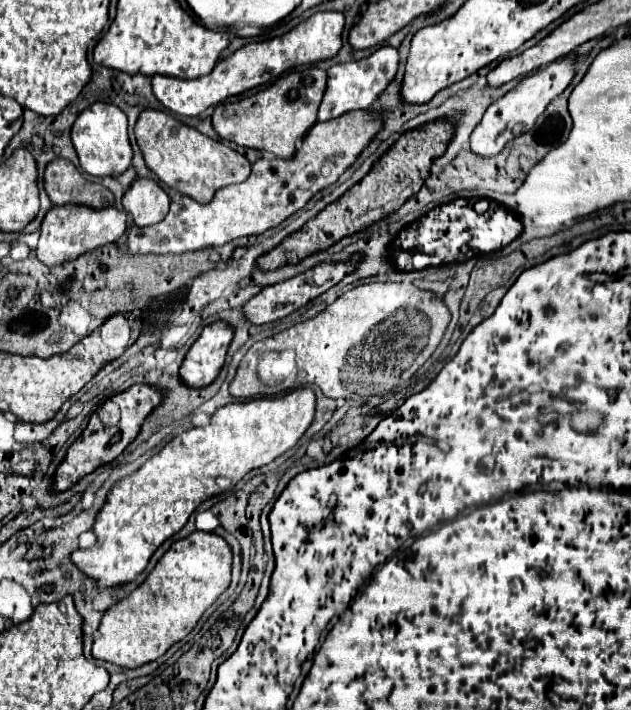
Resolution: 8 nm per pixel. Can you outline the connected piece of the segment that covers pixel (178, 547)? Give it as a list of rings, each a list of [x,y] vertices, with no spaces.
[[[194,531],[186,539],[178,539],[146,581],[104,613],[94,635],[92,657],[124,669],[134,669],[162,657],[196,627],[202,613],[228,589],[230,571],[232,549],[220,535]]]

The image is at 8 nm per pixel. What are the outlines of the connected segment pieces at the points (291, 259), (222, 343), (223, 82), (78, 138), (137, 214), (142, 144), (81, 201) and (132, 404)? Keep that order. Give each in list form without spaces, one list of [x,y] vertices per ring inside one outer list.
[[[450,121],[428,123],[420,129],[402,133],[400,139],[384,153],[384,157],[380,157],[380,161],[376,161],[376,165],[372,167],[372,173],[368,173],[368,177],[364,177],[360,183],[356,183],[352,189],[348,189],[340,199],[336,199],[326,209],[322,209],[314,219],[304,223],[304,227],[300,227],[296,233],[288,235],[278,247],[274,247],[272,251],[258,257],[256,267],[260,271],[276,271],[290,263],[298,265],[302,259],[306,259],[318,251],[326,251],[328,247],[338,243],[342,237],[364,231],[372,223],[398,211],[408,197],[412,197],[414,193],[420,191],[426,177],[430,175],[432,159],[444,155],[450,139],[452,139],[452,123]]]
[[[226,323],[204,327],[180,365],[180,381],[190,389],[204,389],[206,385],[210,385],[224,365],[230,341],[232,329]]]
[[[320,11],[314,13],[310,19],[294,27],[282,37],[274,37],[270,41],[260,41],[260,43],[248,43],[240,47],[236,53],[224,57],[218,61],[214,71],[210,75],[198,77],[198,79],[174,79],[166,75],[154,75],[152,77],[152,89],[156,99],[172,113],[186,115],[186,117],[196,117],[202,111],[206,111],[212,105],[222,103],[224,99],[232,95],[240,95],[252,87],[264,85],[270,79],[278,77],[280,73],[288,71],[290,67],[296,65],[306,65],[322,59],[334,57],[340,47],[342,47],[342,29],[344,29],[344,15],[338,11]]]
[[[94,103],[84,109],[72,127],[72,143],[76,147],[80,167],[94,177],[114,177],[124,173],[132,163],[132,147],[126,131],[126,113],[116,105]]]
[[[136,179],[122,197],[124,209],[134,217],[138,227],[160,223],[170,211],[170,197],[152,179]]]
[[[144,109],[134,127],[136,141],[140,151],[144,153],[146,165],[150,171],[158,175],[162,183],[188,195],[200,203],[208,203],[220,187],[242,183],[250,175],[250,161],[224,145],[222,141],[210,139],[200,131],[176,121],[172,115],[156,109]]]
[[[64,159],[48,163],[44,171],[44,189],[54,205],[86,205],[92,209],[114,207],[114,195],[98,183],[86,181],[80,171]]]
[[[132,385],[130,389],[122,391],[122,393],[116,393],[114,397],[110,397],[118,407],[120,407],[120,421],[112,427],[108,425],[102,425],[98,413],[92,415],[88,427],[82,431],[82,435],[68,447],[68,453],[64,457],[64,461],[58,465],[56,473],[52,475],[52,485],[50,485],[50,491],[52,493],[62,493],[66,489],[70,489],[72,485],[76,485],[82,477],[86,477],[88,473],[92,473],[96,467],[100,465],[106,465],[106,463],[112,463],[138,435],[140,431],[140,425],[142,421],[152,413],[152,409],[160,403],[160,391],[152,385]]]

